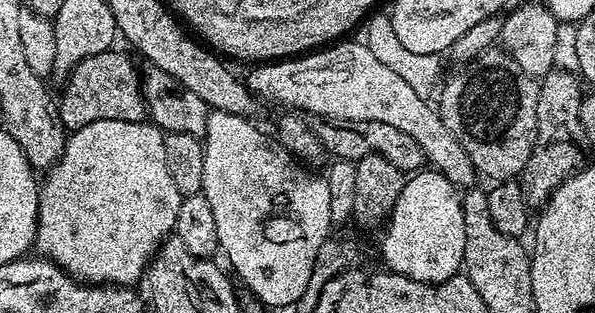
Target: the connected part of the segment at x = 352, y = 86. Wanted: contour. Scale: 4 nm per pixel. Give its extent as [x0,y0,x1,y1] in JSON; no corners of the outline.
[245,41,477,189]

